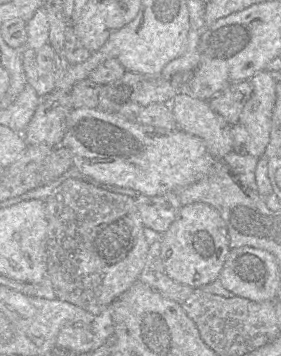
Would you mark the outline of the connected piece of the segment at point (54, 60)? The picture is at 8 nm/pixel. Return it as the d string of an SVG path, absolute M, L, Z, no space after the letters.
M46 44L38 50L23 49L21 57L26 83L34 88L40 98L52 93L66 67L62 55Z

